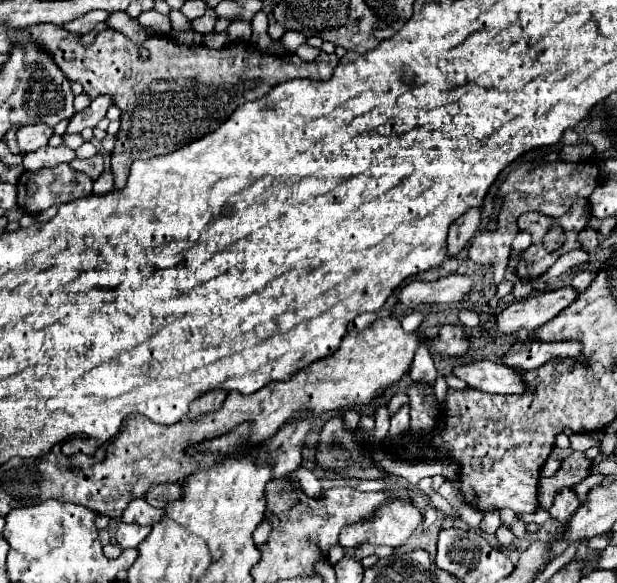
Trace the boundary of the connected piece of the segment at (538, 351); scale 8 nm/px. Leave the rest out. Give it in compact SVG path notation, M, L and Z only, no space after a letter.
M576 341L564 343L526 343L520 349L510 349L504 353L504 363L514 369L536 369L550 359L582 359L582 349Z

